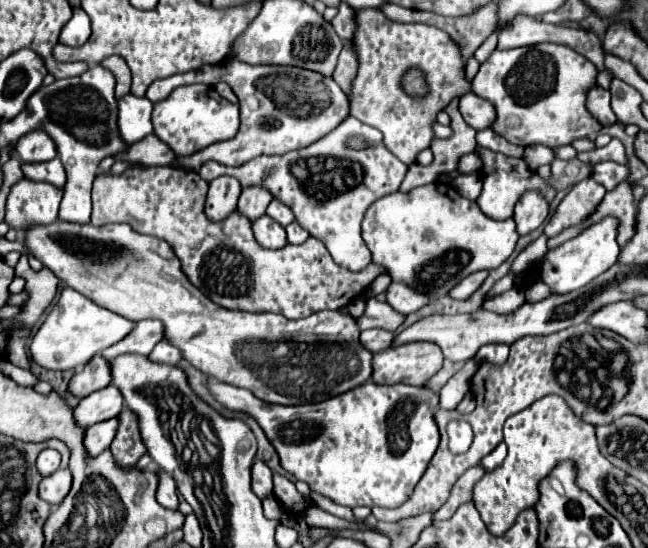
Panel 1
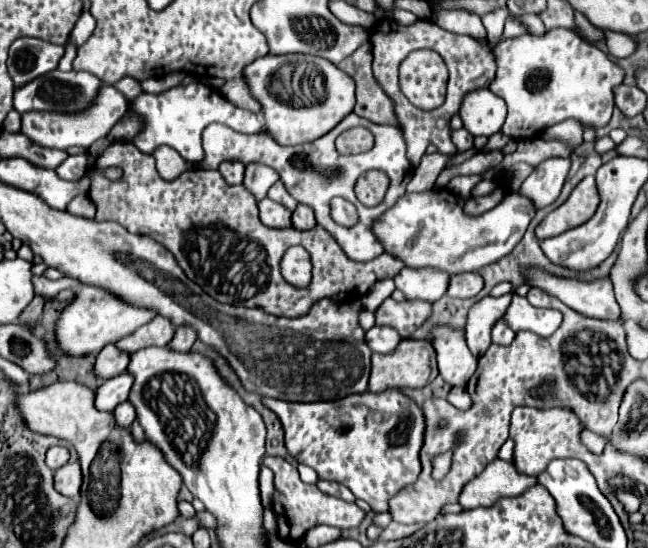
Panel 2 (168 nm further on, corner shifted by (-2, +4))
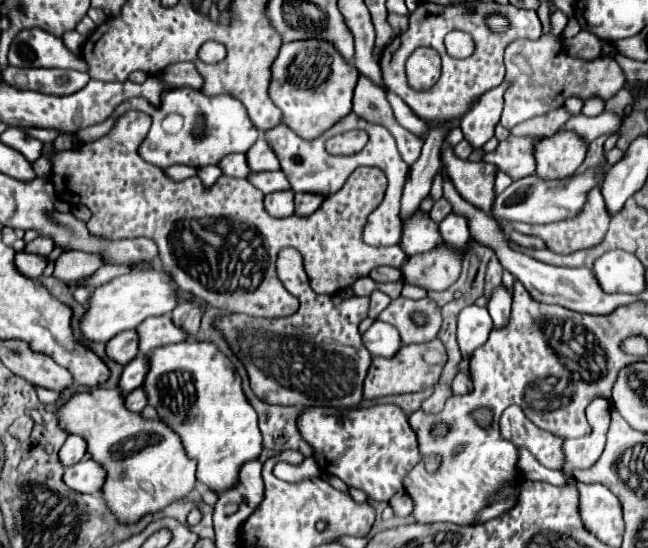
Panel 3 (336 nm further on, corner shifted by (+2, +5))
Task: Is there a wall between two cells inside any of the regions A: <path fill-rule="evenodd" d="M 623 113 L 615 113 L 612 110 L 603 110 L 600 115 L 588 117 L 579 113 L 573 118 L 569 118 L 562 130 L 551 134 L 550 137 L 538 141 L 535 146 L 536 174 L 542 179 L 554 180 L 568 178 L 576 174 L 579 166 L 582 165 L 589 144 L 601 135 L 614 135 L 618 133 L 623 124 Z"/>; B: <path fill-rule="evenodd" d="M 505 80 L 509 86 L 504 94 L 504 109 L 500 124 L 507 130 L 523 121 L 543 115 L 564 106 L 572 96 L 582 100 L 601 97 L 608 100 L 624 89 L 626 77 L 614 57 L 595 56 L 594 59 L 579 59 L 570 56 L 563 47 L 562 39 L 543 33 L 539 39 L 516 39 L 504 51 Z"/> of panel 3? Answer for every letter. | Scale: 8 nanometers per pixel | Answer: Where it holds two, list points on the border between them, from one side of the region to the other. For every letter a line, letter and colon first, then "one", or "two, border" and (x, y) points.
A: two, border (562, 130), (573, 130), (588, 144)
B: one

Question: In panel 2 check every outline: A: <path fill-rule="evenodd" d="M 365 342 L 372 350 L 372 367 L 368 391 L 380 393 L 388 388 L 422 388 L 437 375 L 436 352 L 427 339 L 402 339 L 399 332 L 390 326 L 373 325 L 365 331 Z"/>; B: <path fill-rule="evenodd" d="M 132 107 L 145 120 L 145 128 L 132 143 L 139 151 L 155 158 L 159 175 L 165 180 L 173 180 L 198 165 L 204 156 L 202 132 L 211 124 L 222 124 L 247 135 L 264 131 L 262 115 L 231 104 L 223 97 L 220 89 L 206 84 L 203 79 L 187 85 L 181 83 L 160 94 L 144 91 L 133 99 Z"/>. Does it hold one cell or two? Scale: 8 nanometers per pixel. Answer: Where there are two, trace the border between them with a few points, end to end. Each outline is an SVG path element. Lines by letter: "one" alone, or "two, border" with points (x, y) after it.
A: two, border (401, 338), (390, 351), (386, 353), (372, 353)
B: two, border (152, 154), (158, 146), (166, 144), (175, 149), (194, 166)

